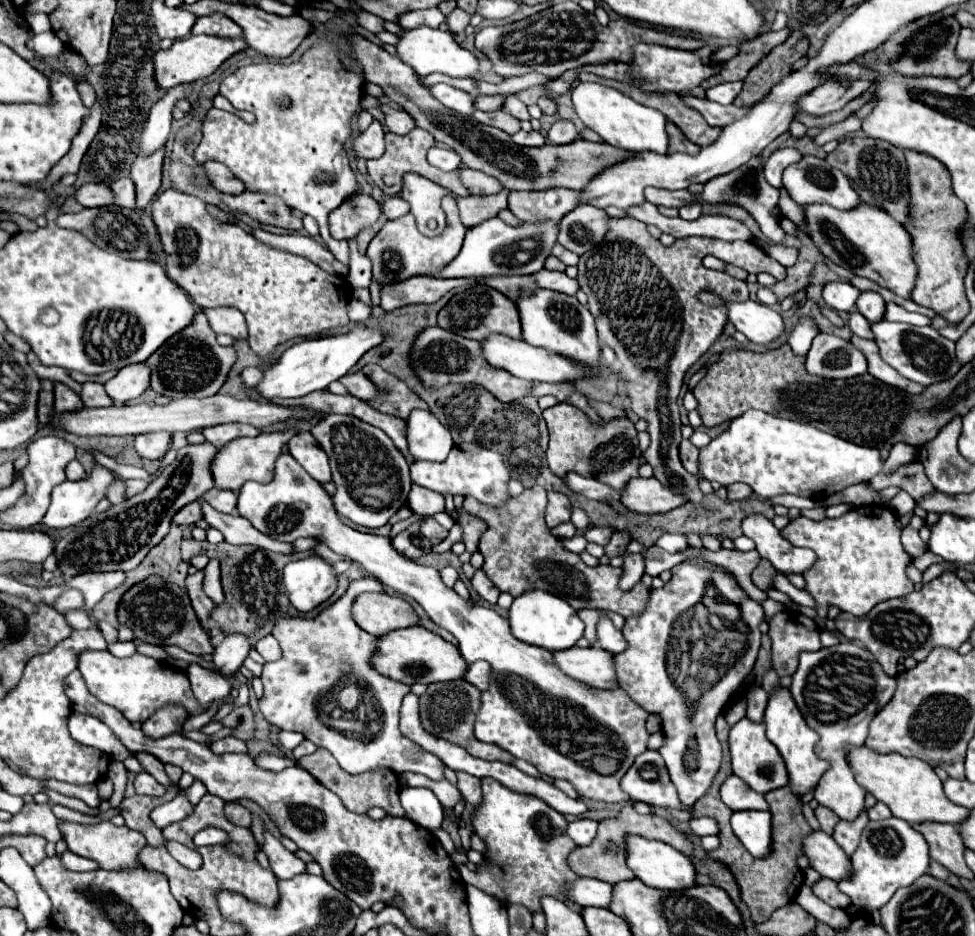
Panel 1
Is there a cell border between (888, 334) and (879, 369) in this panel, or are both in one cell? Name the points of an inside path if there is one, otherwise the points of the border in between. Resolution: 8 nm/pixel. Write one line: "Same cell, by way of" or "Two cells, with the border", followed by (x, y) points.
Two cells, with the border (874, 339), (881, 358), (890, 367), (896, 369), (902, 377), (924, 385), (925, 388)

